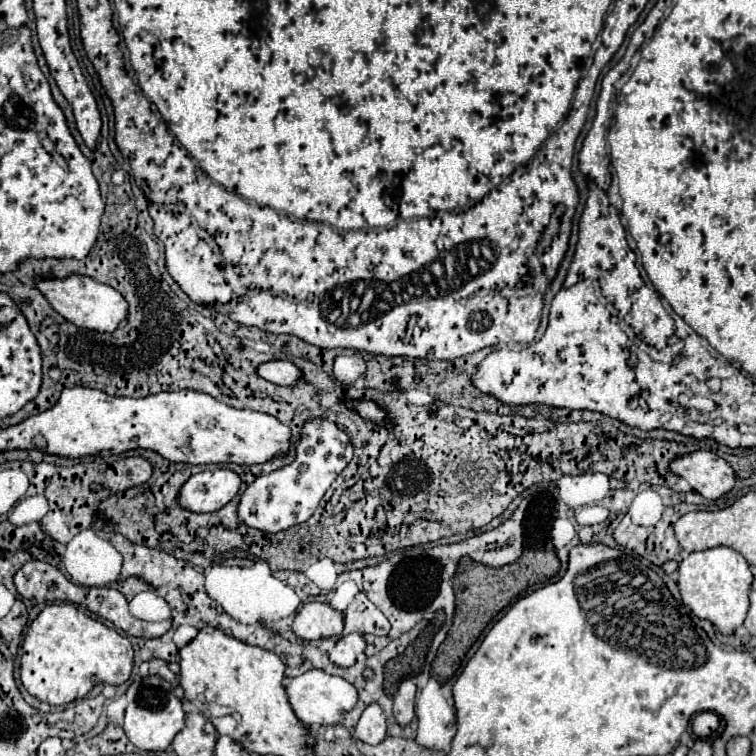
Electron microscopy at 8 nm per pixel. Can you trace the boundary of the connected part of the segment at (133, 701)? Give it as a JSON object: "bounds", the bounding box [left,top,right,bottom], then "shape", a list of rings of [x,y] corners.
{"bounds":[122,675,184,753],"shape":[[[148,675],[148,677],[140,677],[132,681],[132,685],[126,691],[126,699],[128,699],[128,707],[126,707],[124,725],[122,725],[126,737],[140,751],[152,751],[152,753],[164,751],[184,725],[182,703],[174,695],[174,687],[162,677]]]}

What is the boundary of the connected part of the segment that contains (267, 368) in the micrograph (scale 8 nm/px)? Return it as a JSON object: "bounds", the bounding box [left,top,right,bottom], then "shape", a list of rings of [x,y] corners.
{"bounds":[256,361,302,387],"shape":[[[266,361],[260,363],[256,373],[274,383],[274,385],[284,385],[284,387],[294,387],[302,379],[302,369],[296,367],[292,361]]]}

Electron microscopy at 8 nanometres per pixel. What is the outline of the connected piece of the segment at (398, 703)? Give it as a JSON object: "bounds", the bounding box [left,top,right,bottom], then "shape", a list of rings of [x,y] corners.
{"bounds":[394,679,416,725],"shape":[[[412,679],[402,681],[394,695],[394,717],[398,725],[408,725],[414,719],[414,695],[416,695],[416,685]]]}

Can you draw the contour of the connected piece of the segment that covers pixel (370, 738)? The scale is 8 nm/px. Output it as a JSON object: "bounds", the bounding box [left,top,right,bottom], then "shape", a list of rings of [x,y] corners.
{"bounds":[354,703,386,745],"shape":[[[372,703],[364,709],[356,729],[354,729],[356,739],[368,743],[368,745],[378,745],[386,737],[386,717],[380,705]]]}

